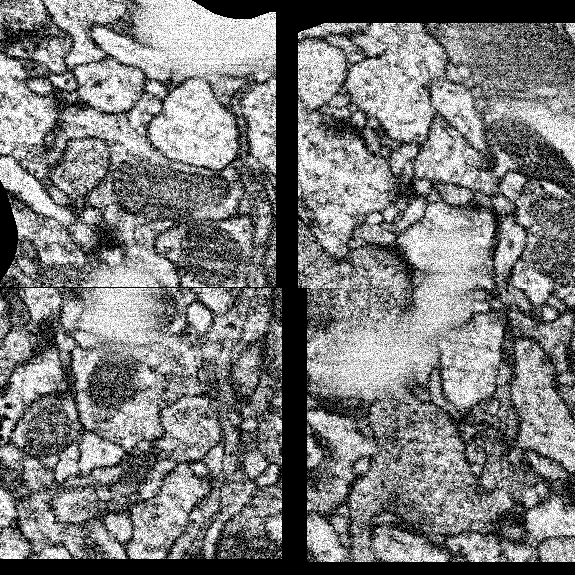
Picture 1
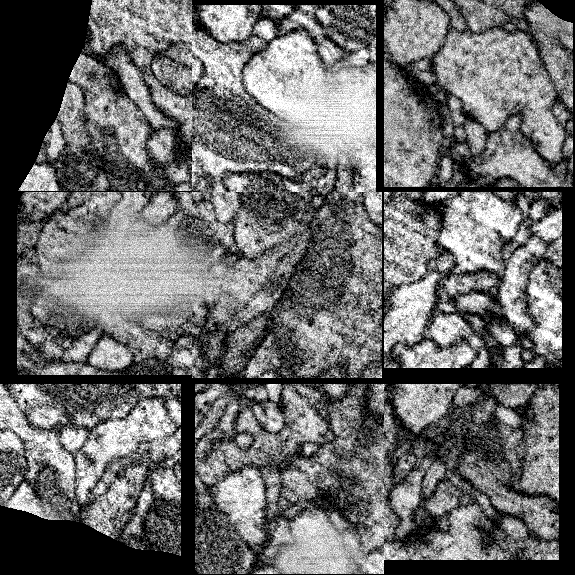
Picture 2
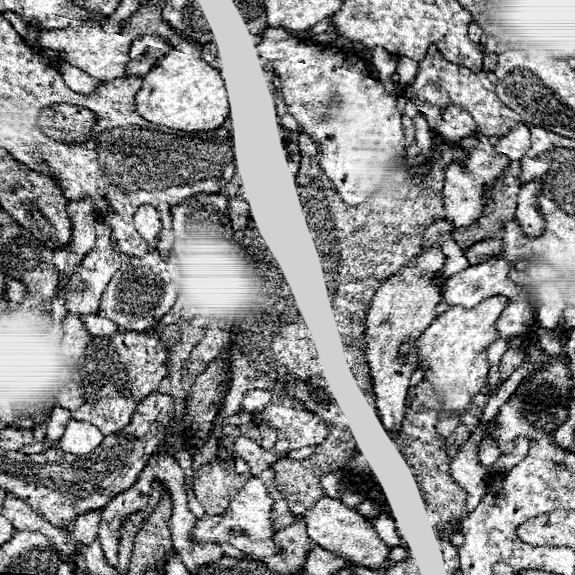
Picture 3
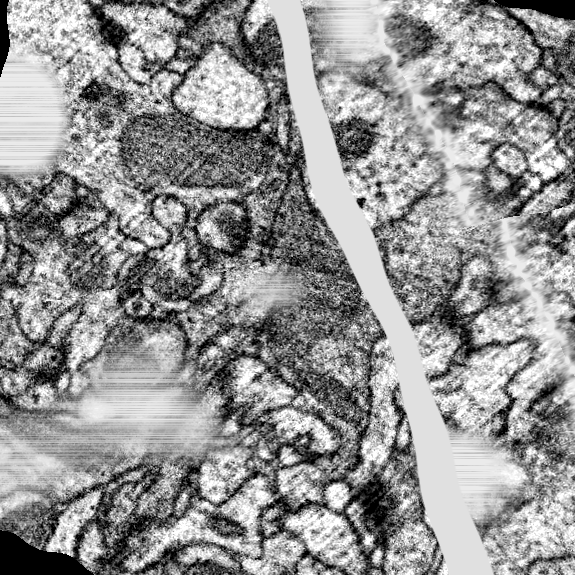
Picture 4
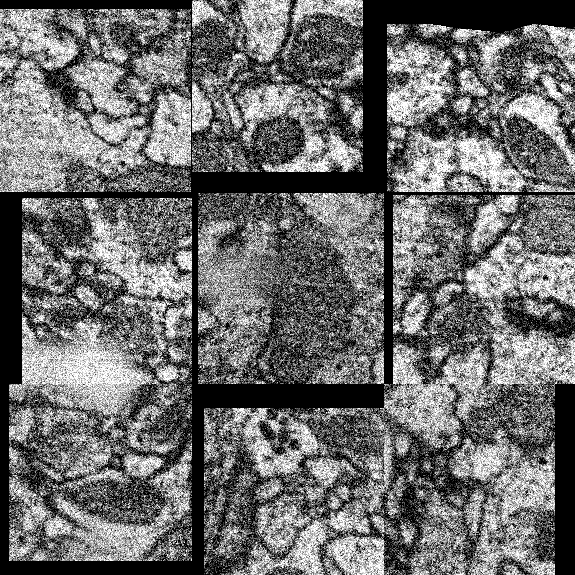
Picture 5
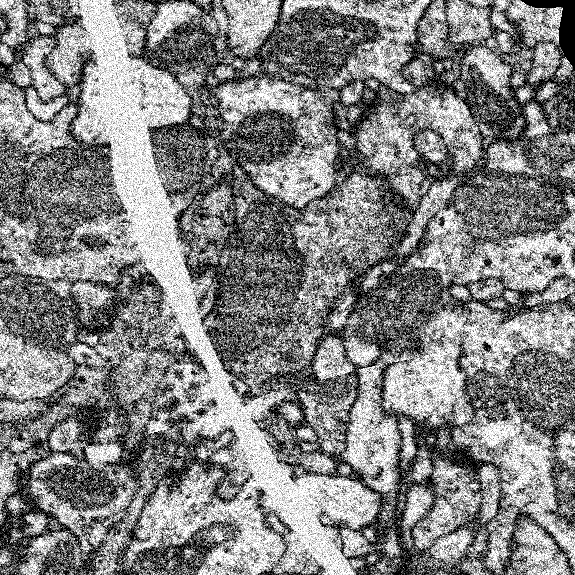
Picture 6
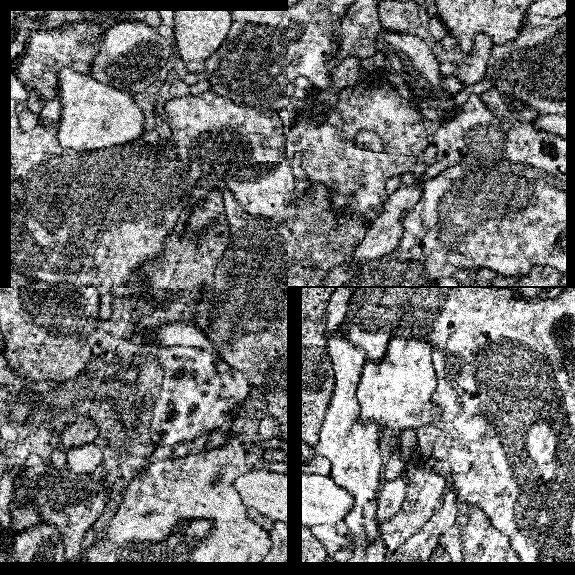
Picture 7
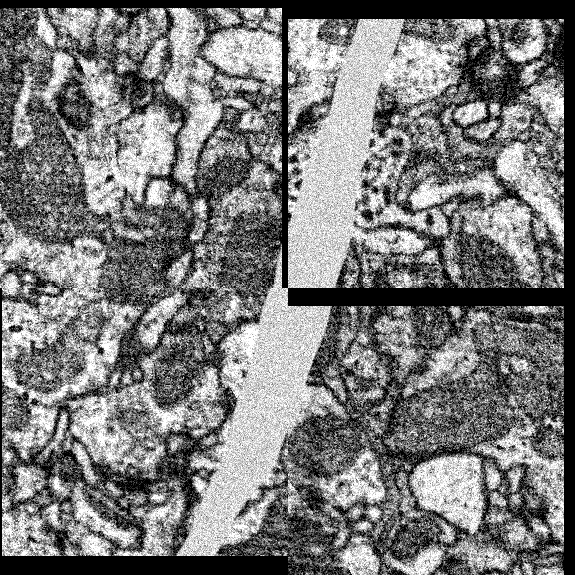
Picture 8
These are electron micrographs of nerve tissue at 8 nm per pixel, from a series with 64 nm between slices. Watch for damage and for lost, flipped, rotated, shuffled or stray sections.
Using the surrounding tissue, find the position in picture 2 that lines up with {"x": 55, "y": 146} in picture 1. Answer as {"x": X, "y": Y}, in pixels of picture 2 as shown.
{"x": 170, "y": 46}

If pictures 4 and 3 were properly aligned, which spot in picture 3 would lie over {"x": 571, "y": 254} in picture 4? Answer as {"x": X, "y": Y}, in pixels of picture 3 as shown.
{"x": 544, "y": 222}

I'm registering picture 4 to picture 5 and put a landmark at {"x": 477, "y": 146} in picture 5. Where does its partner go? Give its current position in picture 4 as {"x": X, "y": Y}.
{"x": 536, "y": 124}

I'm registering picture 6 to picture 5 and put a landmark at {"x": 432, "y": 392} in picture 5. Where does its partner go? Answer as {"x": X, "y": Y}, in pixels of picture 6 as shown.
{"x": 436, "y": 364}

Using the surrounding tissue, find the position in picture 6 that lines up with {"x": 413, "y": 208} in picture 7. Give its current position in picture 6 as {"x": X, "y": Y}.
{"x": 439, "y": 214}

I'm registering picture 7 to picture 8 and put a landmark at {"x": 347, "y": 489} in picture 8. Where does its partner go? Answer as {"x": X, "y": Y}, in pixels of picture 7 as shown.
{"x": 202, "y": 114}

